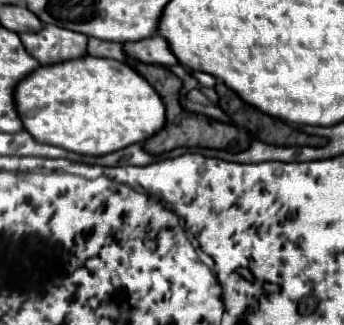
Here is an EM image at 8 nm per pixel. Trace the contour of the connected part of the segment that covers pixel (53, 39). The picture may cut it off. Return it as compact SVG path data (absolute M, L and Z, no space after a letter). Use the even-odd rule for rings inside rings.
M45 25L39 33L23 33L21 41L41 65L55 65L85 57L89 37L57 25Z

